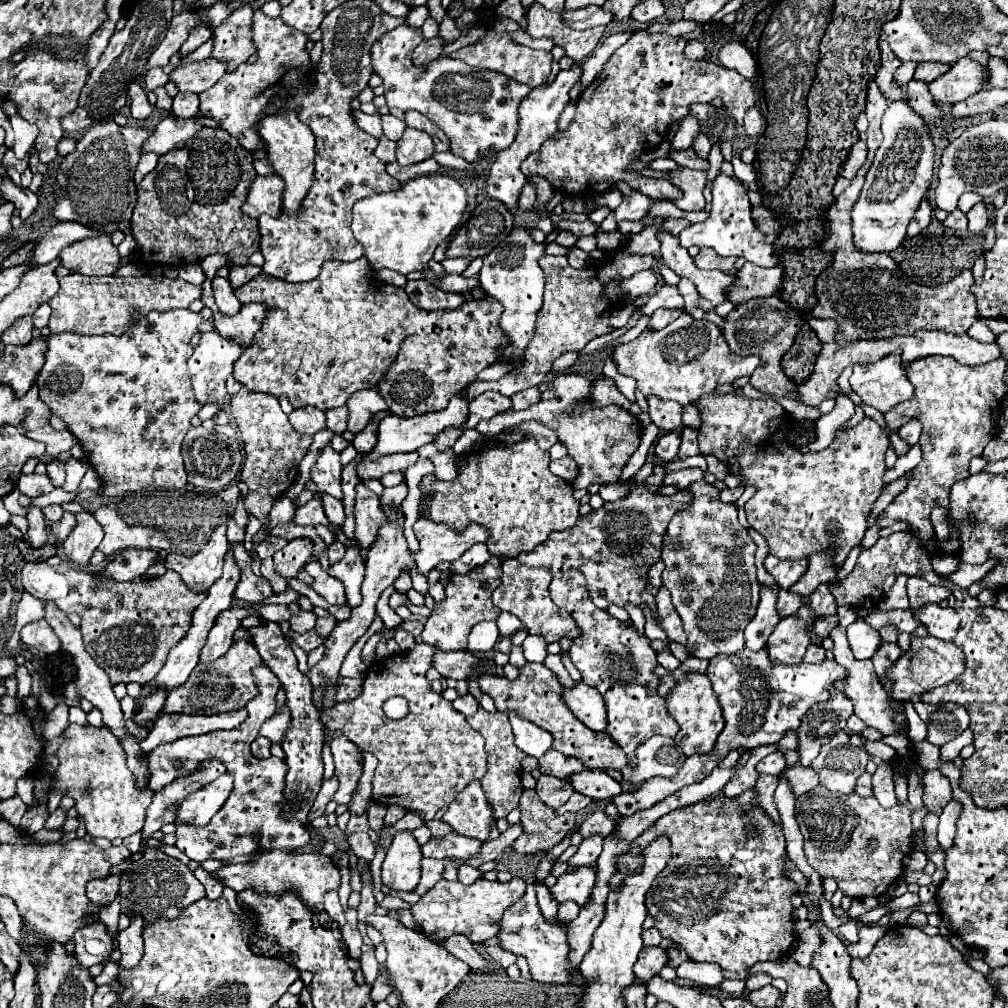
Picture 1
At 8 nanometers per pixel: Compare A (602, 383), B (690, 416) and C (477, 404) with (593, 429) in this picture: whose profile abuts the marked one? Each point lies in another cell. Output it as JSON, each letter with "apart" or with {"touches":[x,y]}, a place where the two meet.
{"A":{"touches":[606,405]},"B":"apart","C":{"touches":[492,417]}}

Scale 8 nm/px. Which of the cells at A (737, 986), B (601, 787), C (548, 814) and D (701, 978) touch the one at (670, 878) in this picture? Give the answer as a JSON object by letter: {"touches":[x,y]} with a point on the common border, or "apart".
{"A":{"touches":[734,979]},"B":"apart","C":"apart","D":{"touches":[710,962]}}

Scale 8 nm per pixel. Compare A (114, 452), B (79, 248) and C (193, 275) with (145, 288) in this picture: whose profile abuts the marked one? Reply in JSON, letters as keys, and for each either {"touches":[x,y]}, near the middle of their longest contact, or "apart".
{"A":{"touches":[127,326]},"B":{"touches":[91,276]},"C":{"touches":[188,281]}}

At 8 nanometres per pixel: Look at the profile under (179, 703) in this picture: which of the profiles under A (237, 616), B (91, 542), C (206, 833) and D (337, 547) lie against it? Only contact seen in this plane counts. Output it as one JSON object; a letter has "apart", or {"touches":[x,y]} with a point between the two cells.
{"A":{"touches":[218,657]},"B":"apart","C":{"touches":[255,683]},"D":"apart"}

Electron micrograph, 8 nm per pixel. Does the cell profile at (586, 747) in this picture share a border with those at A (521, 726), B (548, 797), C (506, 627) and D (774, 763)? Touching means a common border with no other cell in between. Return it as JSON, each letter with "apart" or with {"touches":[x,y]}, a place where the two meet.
{"A":{"touches":[536,724]},"B":"apart","C":"apart","D":"apart"}

